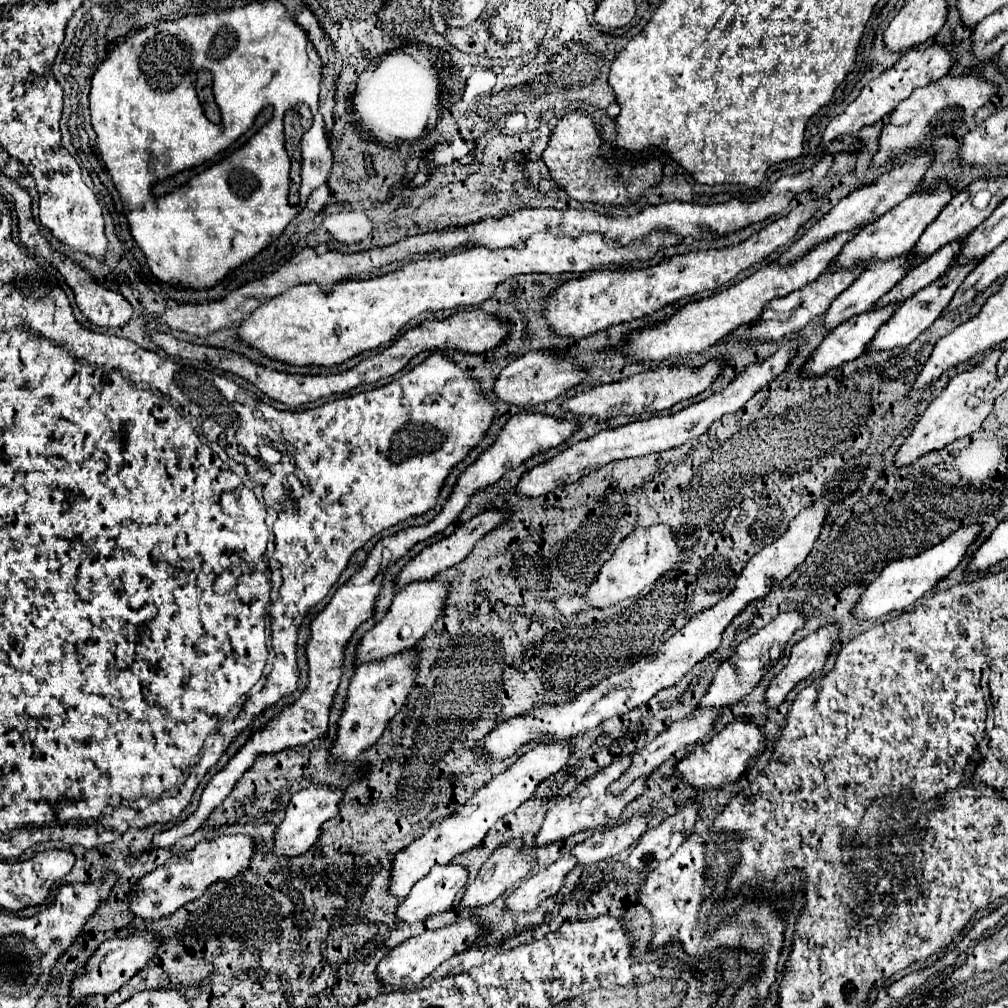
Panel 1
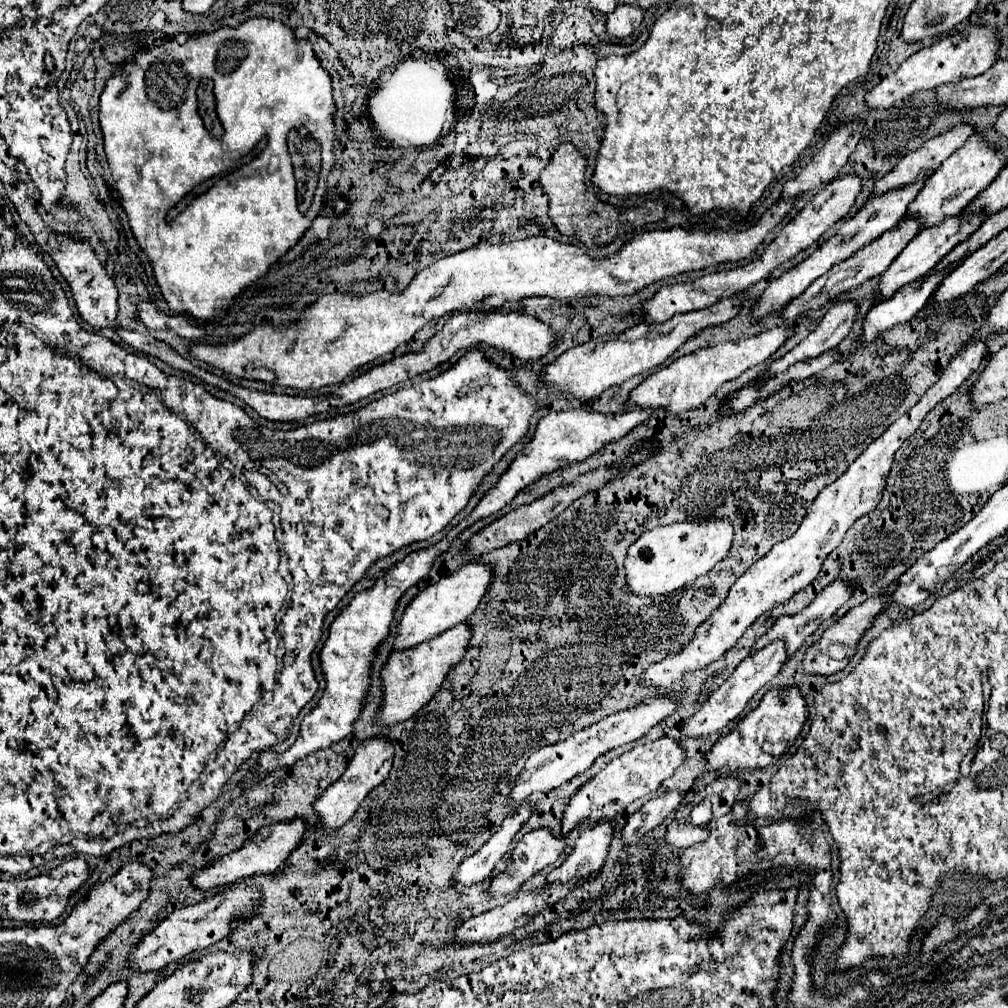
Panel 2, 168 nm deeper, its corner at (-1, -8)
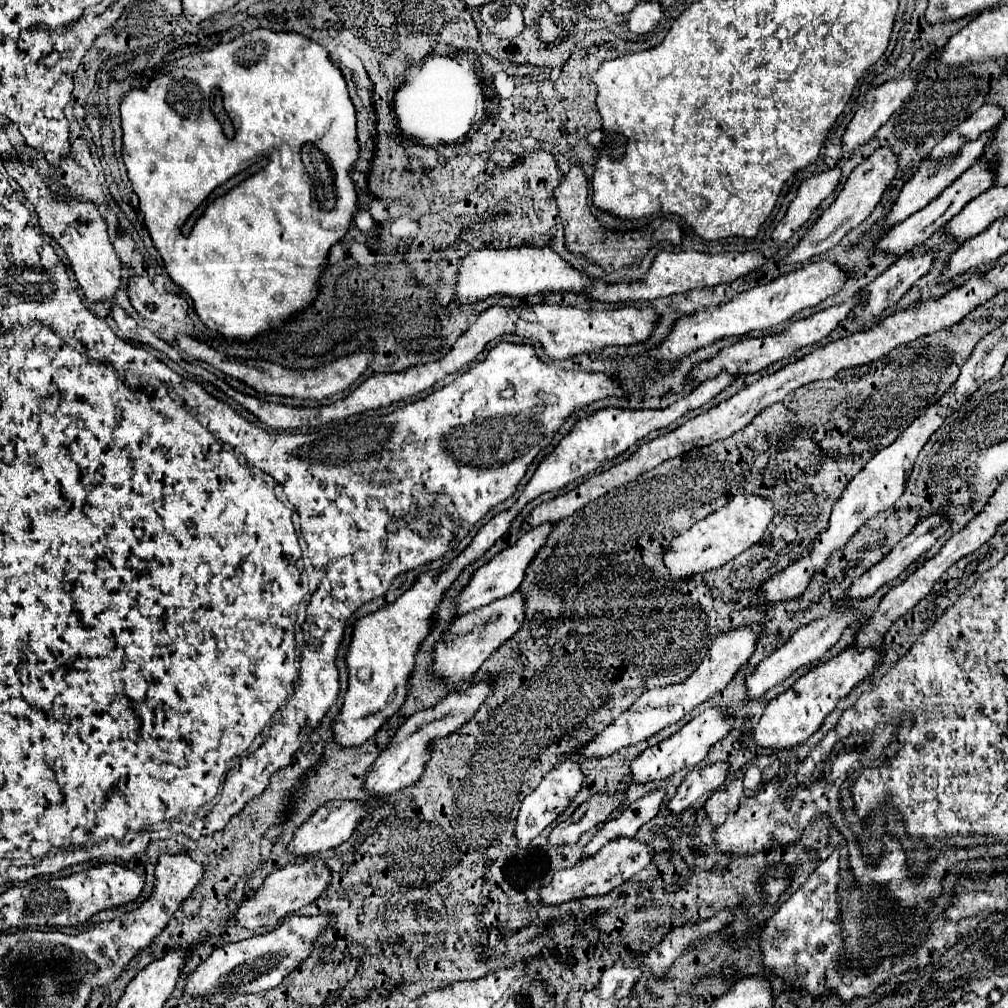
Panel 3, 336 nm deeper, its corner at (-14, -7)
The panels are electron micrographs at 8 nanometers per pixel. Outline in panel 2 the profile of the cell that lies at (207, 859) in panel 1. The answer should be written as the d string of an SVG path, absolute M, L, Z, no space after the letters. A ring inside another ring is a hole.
M293 818L291 822L277 822L277 824L263 826L257 830L257 834L253 838L249 838L245 842L243 848L215 860L211 866L207 866L203 870L197 870L191 876L191 882L203 890L209 890L209 888L231 884L231 882L237 882L243 878L251 878L251 876L259 876L259 874L271 874L277 868L281 868L281 864L285 864L289 854L301 844L305 832L307 832L307 822L303 818Z

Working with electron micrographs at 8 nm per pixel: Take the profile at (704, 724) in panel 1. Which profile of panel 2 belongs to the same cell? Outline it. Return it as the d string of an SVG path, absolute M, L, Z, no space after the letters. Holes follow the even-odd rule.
M775 640L769 642L767 646L763 646L761 650L757 650L755 654L747 656L735 670L733 674L713 692L713 696L703 704L703 708L685 722L685 730L683 730L683 738L701 738L701 736L709 736L713 732L721 732L731 720L735 720L745 706L749 704L749 700L757 694L759 688L763 688L771 678L775 678L781 670L781 666L789 660L787 656L787 648L783 640Z

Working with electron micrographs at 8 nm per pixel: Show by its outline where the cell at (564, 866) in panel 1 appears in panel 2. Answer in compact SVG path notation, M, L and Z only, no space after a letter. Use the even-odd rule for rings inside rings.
M603 820L583 830L573 850L569 852L567 860L547 876L547 884L565 882L573 876L589 876L589 872L601 870L611 846L613 830L615 830L615 822L611 820Z

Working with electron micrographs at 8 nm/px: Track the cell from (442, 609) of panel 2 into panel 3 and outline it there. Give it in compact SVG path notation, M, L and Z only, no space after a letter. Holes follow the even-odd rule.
M546 523L546 525L540 525L540 527L532 529L532 531L528 531L526 535L522 535L522 537L516 541L516 545L504 549L504 551L498 553L494 559L490 559L490 561L484 563L482 567L478 567L478 569L472 573L470 583L454 597L454 603L456 603L456 607L458 607L458 609L456 609L456 615L470 613L470 611L476 609L476 607L484 607L484 605L488 605L488 603L492 603L492 601L496 601L496 599L502 599L502 597L506 597L506 595L512 595L512 593L520 587L520 583L522 583L524 571L526 571L530 559L532 559L532 557L538 553L538 549L546 543L546 537L550 535L552 527L554 527L554 525Z

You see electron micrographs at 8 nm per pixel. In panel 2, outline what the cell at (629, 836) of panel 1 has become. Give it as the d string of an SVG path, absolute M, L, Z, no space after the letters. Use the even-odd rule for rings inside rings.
M667 790L667 792L647 800L641 806L641 810L637 810L633 816L627 818L627 822L621 830L623 842L633 844L639 838L643 838L649 830L663 824L665 818L681 806L681 802L683 802L683 794L679 790Z

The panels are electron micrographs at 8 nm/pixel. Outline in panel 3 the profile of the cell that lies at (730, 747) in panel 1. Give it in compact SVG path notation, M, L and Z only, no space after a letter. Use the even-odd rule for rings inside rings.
M848 647L834 659L812 667L790 689L786 689L774 701L768 703L768 707L764 709L764 715L752 729L754 743L764 749L778 749L778 751L804 743L810 735L814 735L820 729L824 717L836 707L836 701L840 697L846 697L856 683L866 679L874 671L878 661L880 661L878 649L856 651Z

